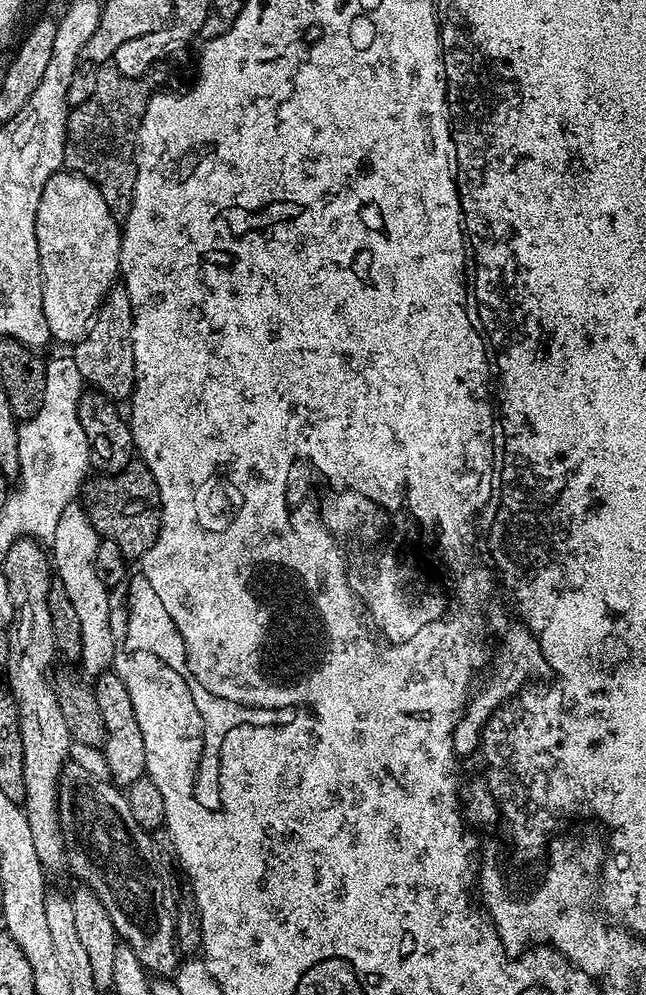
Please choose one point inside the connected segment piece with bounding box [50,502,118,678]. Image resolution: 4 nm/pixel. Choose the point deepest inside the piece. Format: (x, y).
(75, 544)

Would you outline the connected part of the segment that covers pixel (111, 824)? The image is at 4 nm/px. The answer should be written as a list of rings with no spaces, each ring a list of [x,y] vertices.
[[[71,762],[60,774],[60,825],[68,855],[67,871],[98,894],[110,922],[114,922],[116,935],[138,954],[144,969],[156,978],[171,977],[178,967],[176,913],[169,881],[166,876],[164,880],[160,869],[158,845],[149,829],[134,822],[127,795],[111,779],[101,776]]]

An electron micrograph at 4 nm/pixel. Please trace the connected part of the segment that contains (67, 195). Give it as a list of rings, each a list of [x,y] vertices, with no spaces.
[[[61,170],[55,172],[50,178],[50,182],[46,182],[46,186],[42,190],[42,198],[38,198],[38,218],[36,219],[36,237],[38,238],[38,258],[42,266],[42,286],[44,293],[42,294],[42,310],[46,314],[46,326],[50,326],[50,334],[55,343],[68,344],[67,346],[75,346],[88,332],[88,326],[92,323],[92,319],[96,317],[96,312],[100,305],[104,303],[109,292],[112,291],[120,276],[120,234],[122,231],[121,221],[110,210],[110,206],[106,206],[106,201],[102,199],[102,194],[94,182],[90,182],[84,176],[77,176],[71,170]]]

